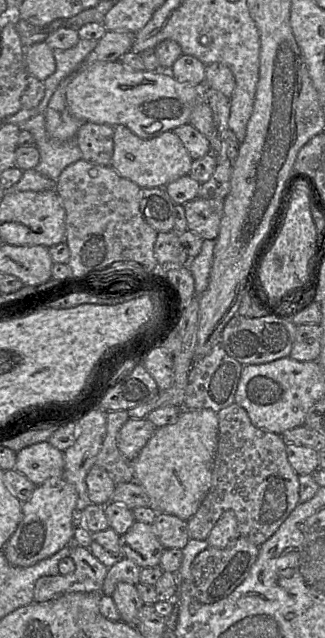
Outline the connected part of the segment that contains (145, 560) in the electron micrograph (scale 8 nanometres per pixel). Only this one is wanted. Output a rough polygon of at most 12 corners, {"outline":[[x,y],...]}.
{"outline":[[135,521],[120,536],[123,557],[160,565],[165,550],[153,525]]}

